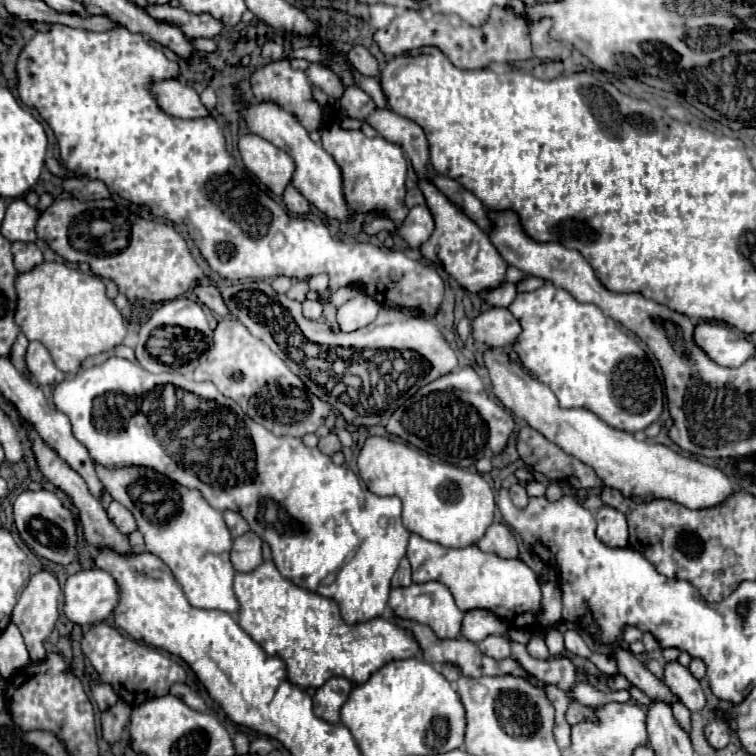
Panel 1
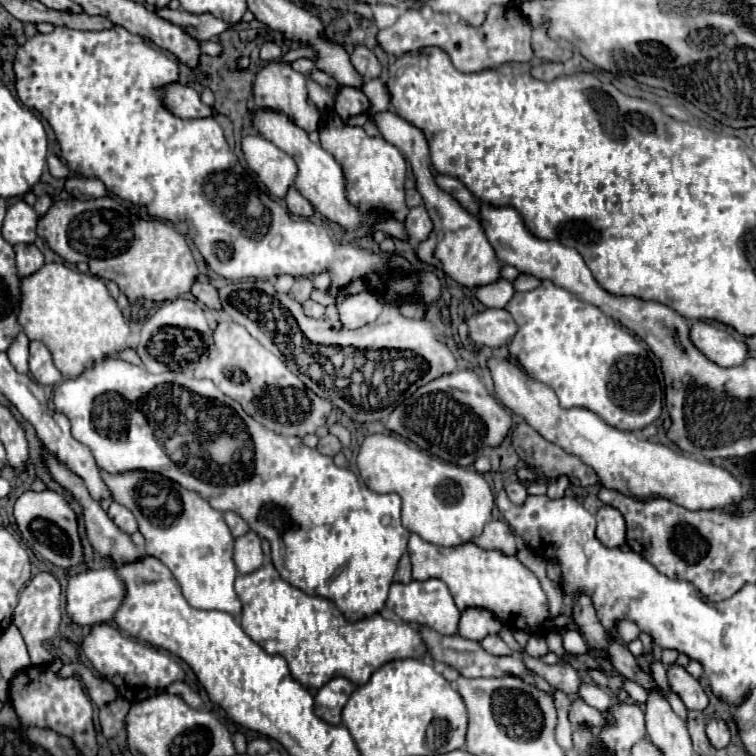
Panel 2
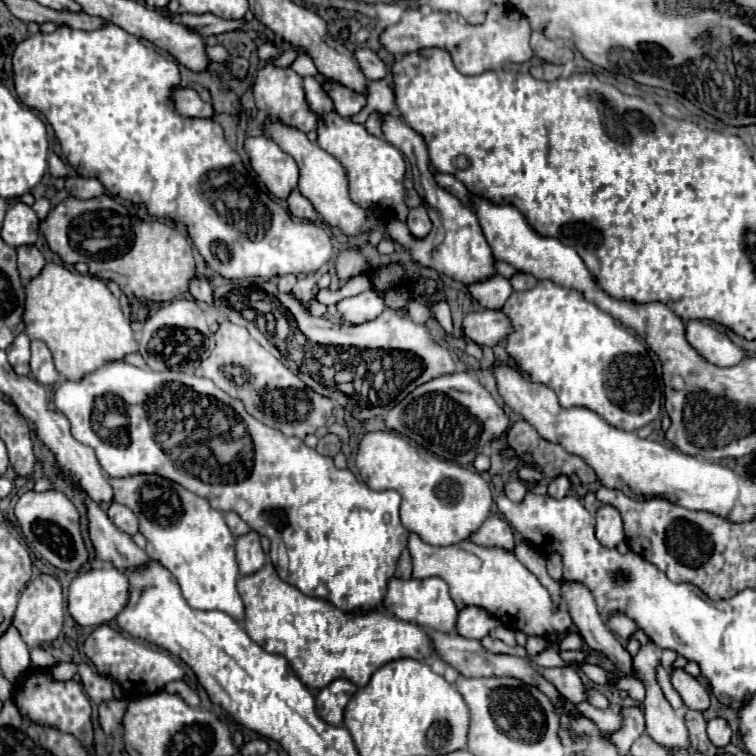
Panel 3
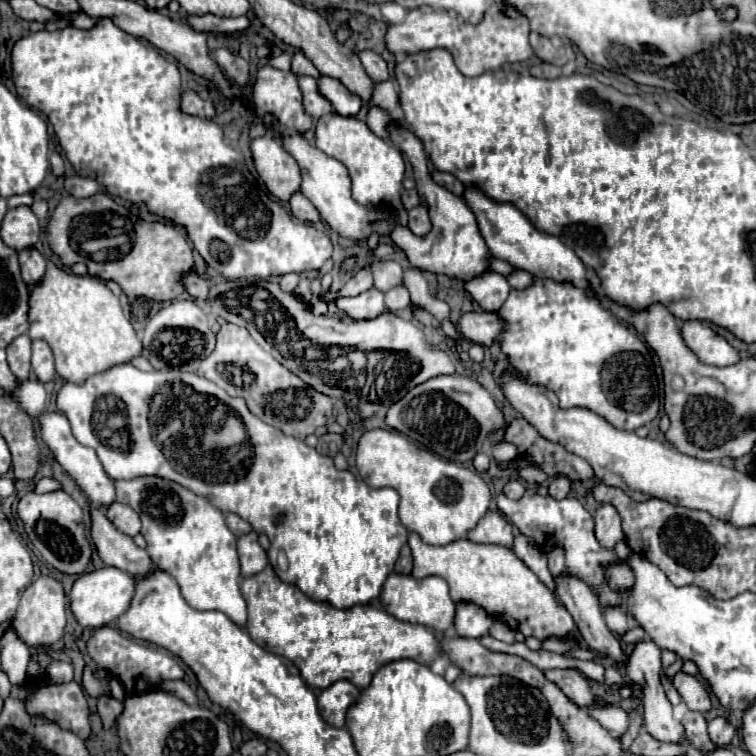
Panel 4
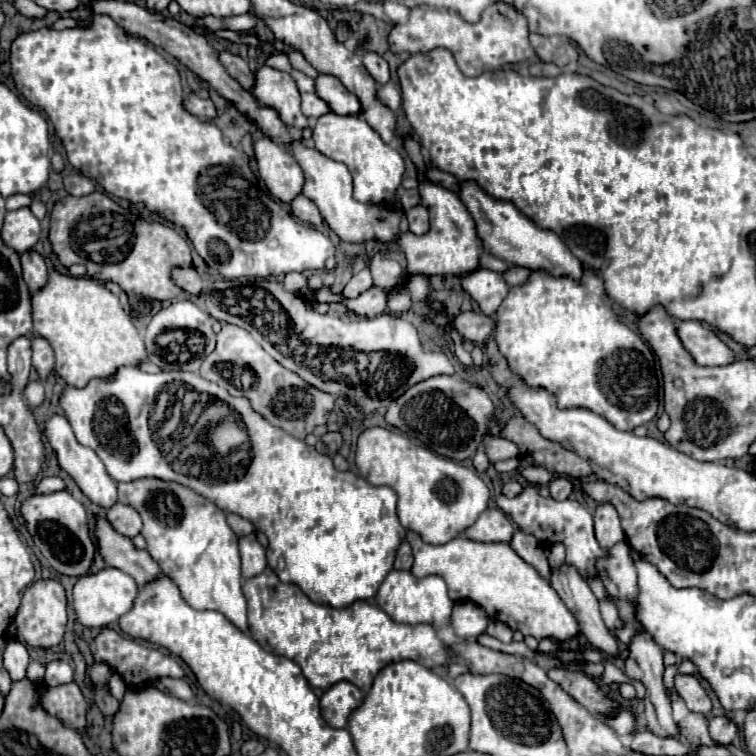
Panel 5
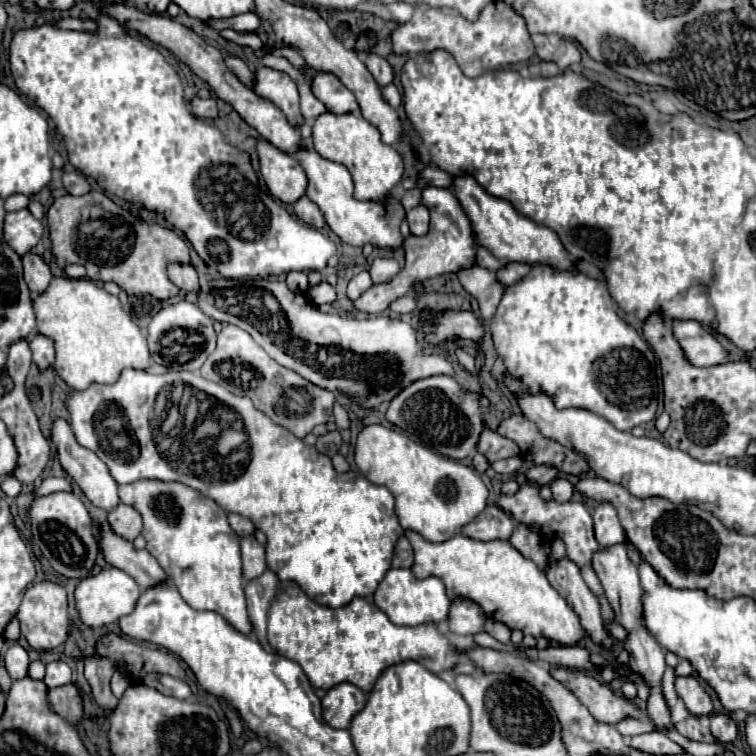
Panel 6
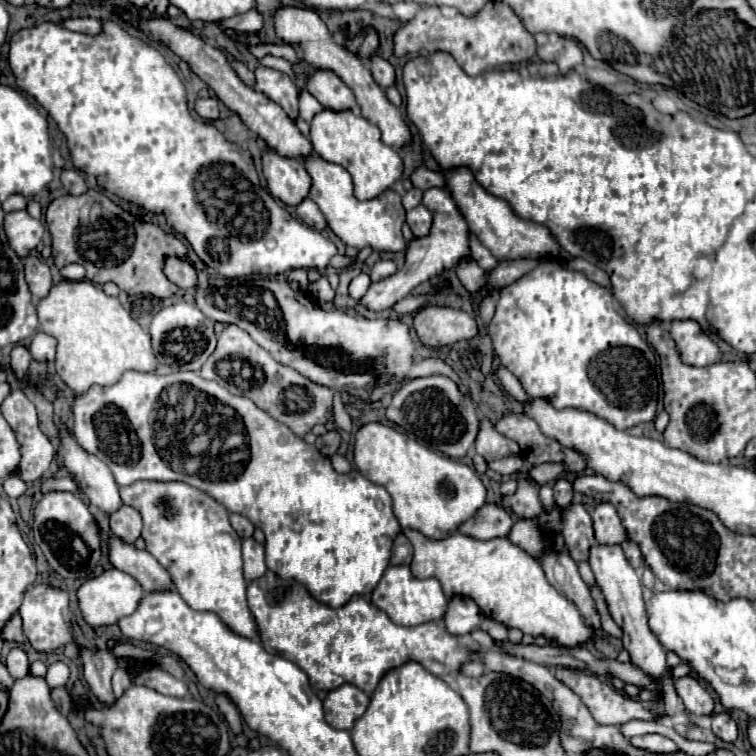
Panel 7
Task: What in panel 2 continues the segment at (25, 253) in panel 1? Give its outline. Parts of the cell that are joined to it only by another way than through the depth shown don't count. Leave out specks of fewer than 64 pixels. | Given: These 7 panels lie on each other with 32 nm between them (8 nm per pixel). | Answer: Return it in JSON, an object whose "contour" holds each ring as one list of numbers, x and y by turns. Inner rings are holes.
{"contour":[[16,244,16,268,22,278,32,276,44,266,44,256,34,244]]}

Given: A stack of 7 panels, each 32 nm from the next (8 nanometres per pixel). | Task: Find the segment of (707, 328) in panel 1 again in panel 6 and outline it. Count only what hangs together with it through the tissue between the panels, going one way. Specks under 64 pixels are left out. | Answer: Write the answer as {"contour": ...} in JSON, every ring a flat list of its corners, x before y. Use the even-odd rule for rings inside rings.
{"contour":[[674,320,672,334,676,336,680,348,684,350,686,360,692,362,694,366,714,366,726,362,726,350,698,322]]}

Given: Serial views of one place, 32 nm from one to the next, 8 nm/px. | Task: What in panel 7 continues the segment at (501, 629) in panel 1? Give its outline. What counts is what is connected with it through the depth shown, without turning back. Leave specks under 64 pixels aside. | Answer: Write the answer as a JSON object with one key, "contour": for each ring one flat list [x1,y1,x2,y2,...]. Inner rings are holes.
{"contour":[[452,596,448,600,448,608,444,612,444,624,450,634,462,636,478,628,482,620,480,608,476,610,476,602,466,596]]}

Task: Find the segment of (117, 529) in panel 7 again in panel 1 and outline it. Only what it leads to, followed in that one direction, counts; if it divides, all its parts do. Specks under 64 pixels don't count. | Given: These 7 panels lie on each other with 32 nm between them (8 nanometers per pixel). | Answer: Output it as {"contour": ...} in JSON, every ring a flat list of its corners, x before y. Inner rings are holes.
{"contour":[[112,502,108,506,108,518,116,524,116,528,122,534,132,534,136,530,136,520,134,520,132,512,128,508,124,508,122,504,118,504,118,502]]}

